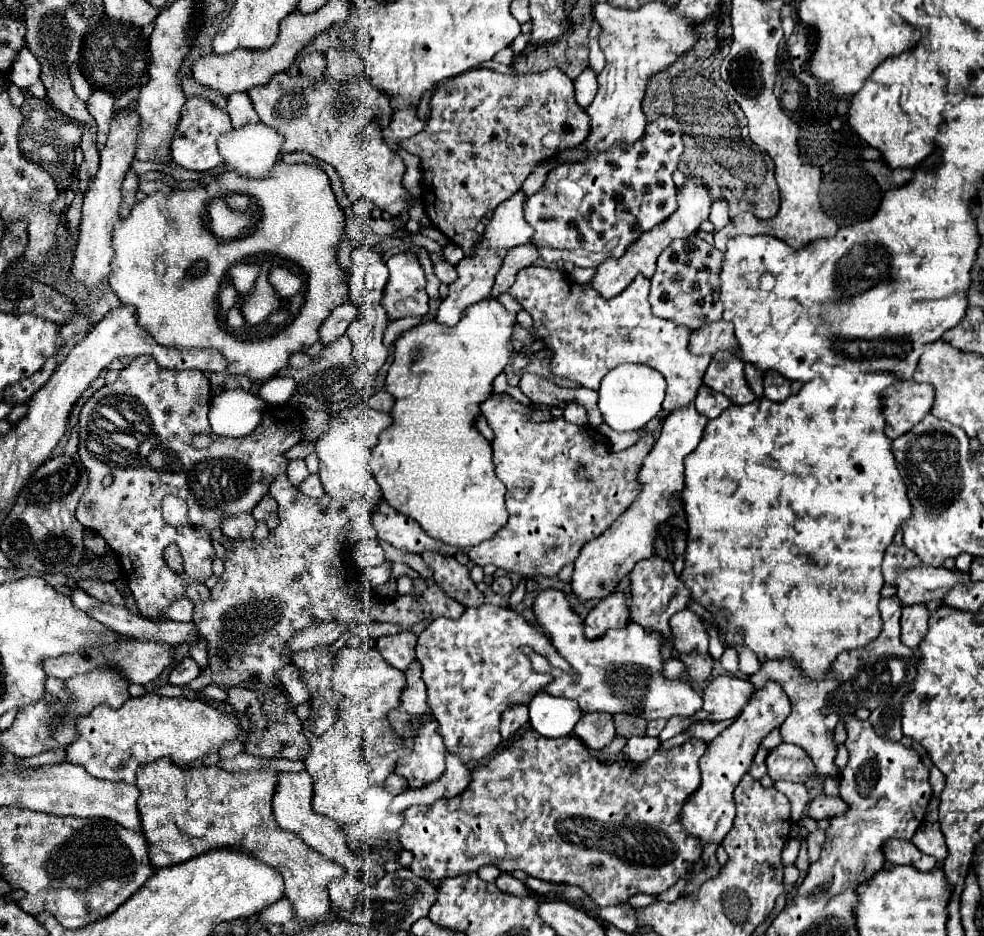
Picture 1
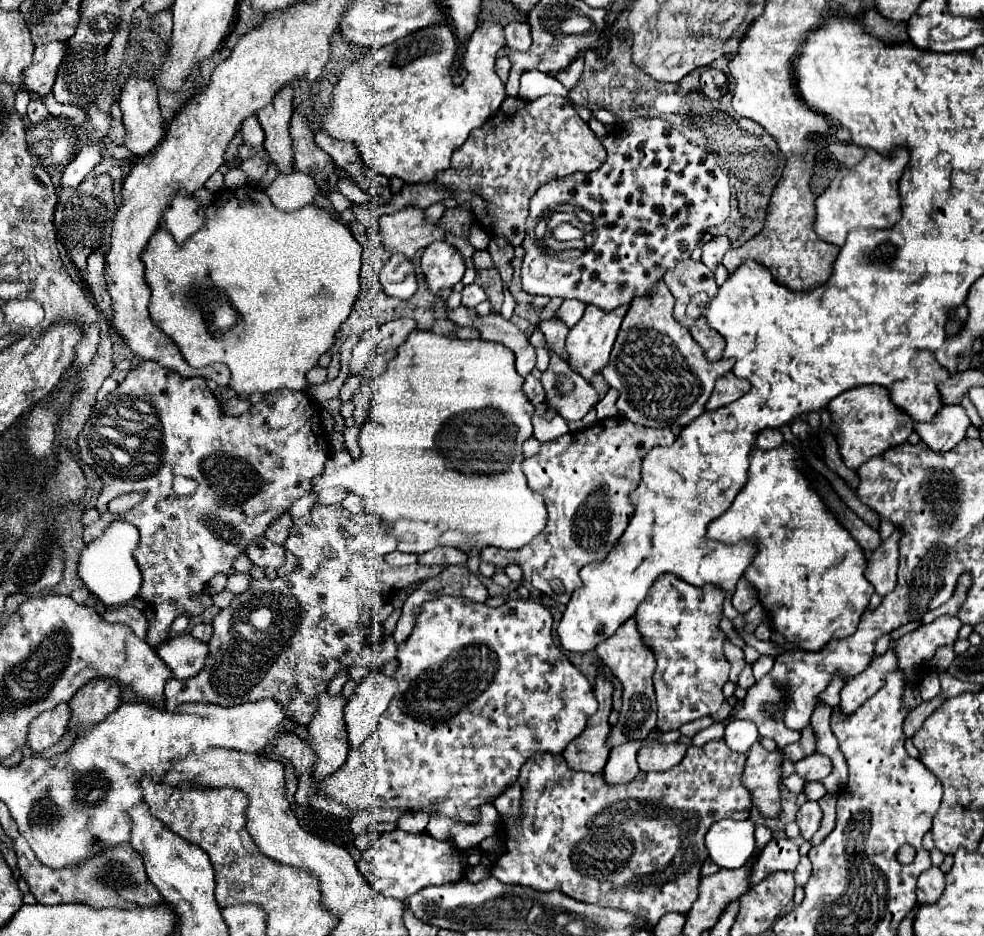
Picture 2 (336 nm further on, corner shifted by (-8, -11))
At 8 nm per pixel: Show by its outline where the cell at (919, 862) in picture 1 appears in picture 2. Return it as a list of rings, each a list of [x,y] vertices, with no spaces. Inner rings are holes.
[[[930,867],[918,877],[918,903],[932,905],[944,893],[944,873],[938,867]]]

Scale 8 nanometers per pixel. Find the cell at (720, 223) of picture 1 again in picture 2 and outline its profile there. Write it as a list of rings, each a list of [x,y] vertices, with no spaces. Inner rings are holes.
[[[714,237],[710,243],[702,247],[702,263],[710,269],[716,271],[716,267],[722,263],[724,253],[730,249],[730,239],[728,237]]]

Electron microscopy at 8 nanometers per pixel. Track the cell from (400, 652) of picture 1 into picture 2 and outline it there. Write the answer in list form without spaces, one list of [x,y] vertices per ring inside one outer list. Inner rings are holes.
[[[372,671],[362,679],[362,683],[356,687],[356,693],[352,695],[352,699],[348,699],[344,707],[344,721],[350,749],[360,747],[360,743],[372,731],[376,731],[394,693],[396,683],[392,677]]]

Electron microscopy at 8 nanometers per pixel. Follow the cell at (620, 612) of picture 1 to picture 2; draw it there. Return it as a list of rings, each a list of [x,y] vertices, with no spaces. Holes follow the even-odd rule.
[[[600,675],[596,679],[596,691],[594,691],[600,707],[588,719],[586,731],[580,737],[576,737],[564,751],[564,759],[568,767],[594,775],[604,769],[610,753],[606,745],[606,737],[610,733],[608,715],[612,711],[612,691],[614,691],[612,683],[604,675]]]

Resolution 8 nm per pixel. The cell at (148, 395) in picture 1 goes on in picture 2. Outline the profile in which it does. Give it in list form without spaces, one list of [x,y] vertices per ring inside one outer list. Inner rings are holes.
[[[140,361],[104,401],[94,405],[92,415],[78,437],[78,445],[82,461],[102,477],[104,489],[96,501],[100,519],[84,529],[84,541],[96,541],[104,529],[118,519],[132,523],[140,531],[136,563],[142,571],[142,587],[138,597],[156,611],[146,639],[152,647],[158,647],[168,639],[168,629],[178,615],[202,615],[204,607],[198,601],[190,601],[192,595],[202,593],[214,575],[228,573],[232,569],[232,559],[244,553],[252,539],[264,535],[270,523],[288,511],[292,501],[312,491],[310,481],[314,475],[322,473],[330,455],[328,433],[322,427],[322,421],[318,431],[318,415],[320,411],[308,395],[272,391],[238,419],[226,417],[218,411],[218,401],[202,377],[180,377],[176,371],[168,371],[156,361]],[[178,475],[194,479],[198,487],[188,495],[178,495],[172,491],[172,481]],[[132,491],[146,493],[138,507],[122,515],[108,511],[108,503],[114,497]]]

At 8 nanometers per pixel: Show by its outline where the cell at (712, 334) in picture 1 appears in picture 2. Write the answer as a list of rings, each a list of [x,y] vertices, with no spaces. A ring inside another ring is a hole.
[[[700,317],[692,327],[690,333],[694,337],[694,341],[704,349],[704,355],[708,361],[718,361],[722,359],[722,351],[724,351],[724,339],[718,335],[718,331],[712,331],[706,323],[706,317]]]

